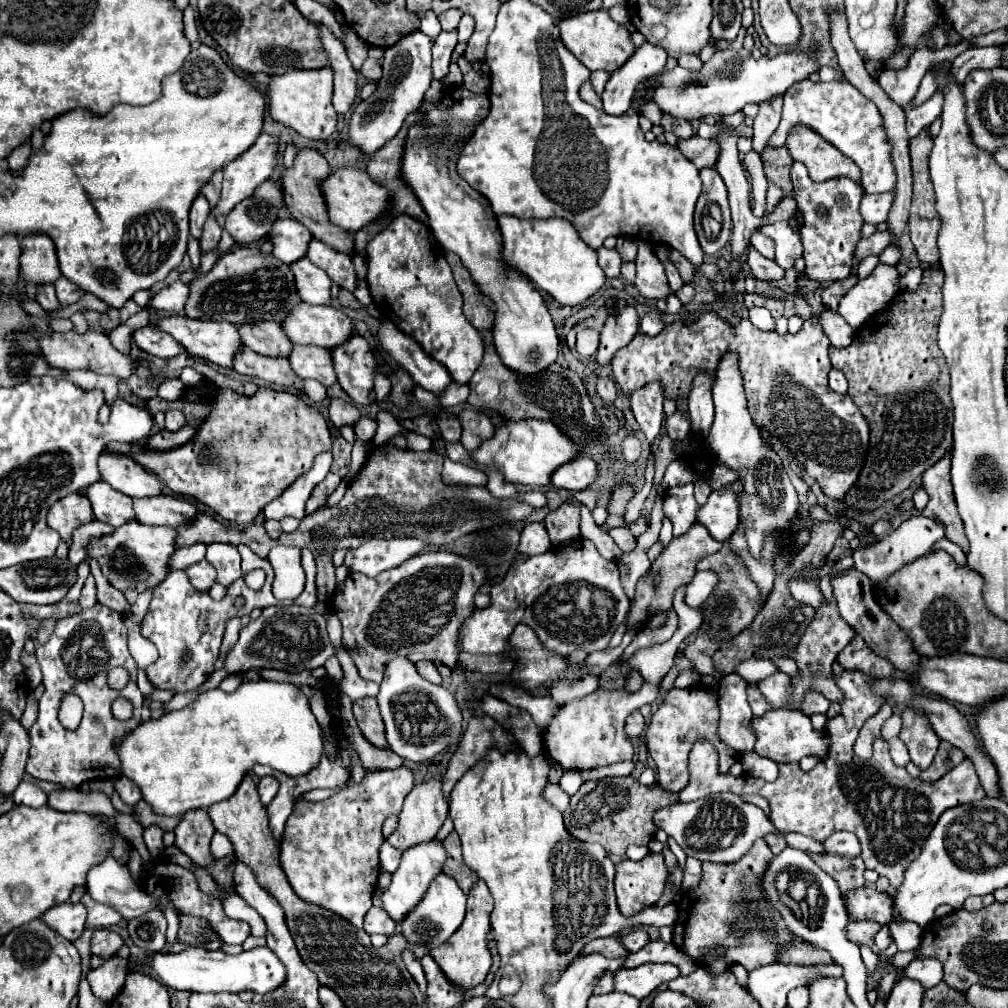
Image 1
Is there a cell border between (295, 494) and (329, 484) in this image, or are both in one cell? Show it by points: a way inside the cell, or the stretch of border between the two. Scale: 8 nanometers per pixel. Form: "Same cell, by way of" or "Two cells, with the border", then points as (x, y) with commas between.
Two cells, with the border (306, 515), (306, 503), (307, 500), (310, 498), (313, 488), (316, 488), (317, 484), (320, 484), (327, 477), (327, 474), (329, 474), (330, 471)

